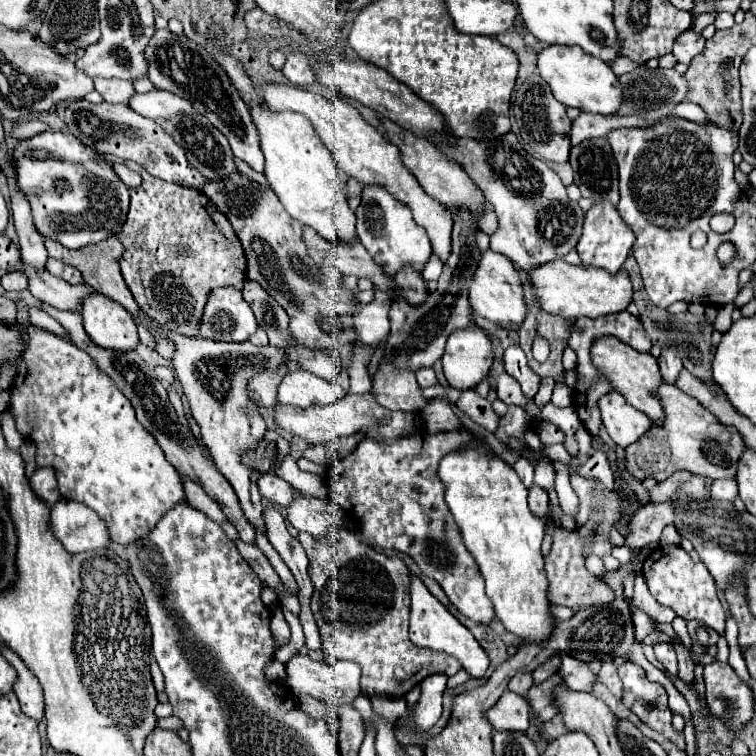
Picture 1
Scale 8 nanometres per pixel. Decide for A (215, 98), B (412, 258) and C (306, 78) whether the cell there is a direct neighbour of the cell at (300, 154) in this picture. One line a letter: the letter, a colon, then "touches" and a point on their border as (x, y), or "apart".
A: touches (257, 137)
B: touches (355, 225)
C: apart

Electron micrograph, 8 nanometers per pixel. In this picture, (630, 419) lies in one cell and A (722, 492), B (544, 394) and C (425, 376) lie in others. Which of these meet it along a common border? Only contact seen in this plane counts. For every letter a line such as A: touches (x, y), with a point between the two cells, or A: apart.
A: apart
B: apart
C: apart

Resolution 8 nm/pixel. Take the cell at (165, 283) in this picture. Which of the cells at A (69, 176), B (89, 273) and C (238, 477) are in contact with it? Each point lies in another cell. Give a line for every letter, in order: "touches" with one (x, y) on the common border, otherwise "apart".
A: touches (127, 212)
B: touches (127, 284)
C: touches (174, 332)

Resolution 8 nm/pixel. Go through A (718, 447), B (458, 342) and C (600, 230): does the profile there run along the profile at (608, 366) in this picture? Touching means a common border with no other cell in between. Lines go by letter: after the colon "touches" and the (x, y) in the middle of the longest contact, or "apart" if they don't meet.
A: touches (661, 406)
B: apart
C: apart

